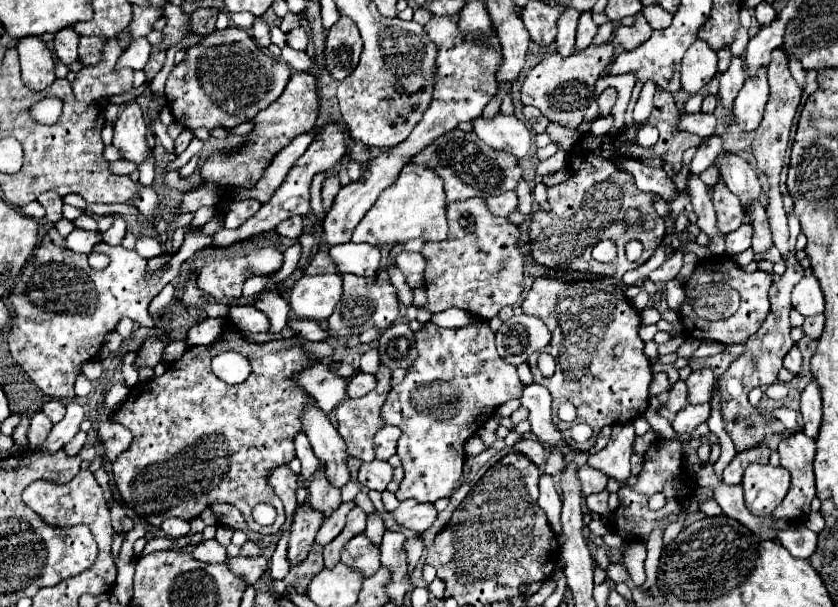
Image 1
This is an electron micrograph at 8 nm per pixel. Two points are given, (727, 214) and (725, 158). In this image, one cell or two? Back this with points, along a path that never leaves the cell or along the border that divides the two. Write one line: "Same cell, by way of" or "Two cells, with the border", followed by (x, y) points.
Two cells, with the border (720, 179), (723, 180), (734, 195), (738, 196), (742, 205), (745, 206)

